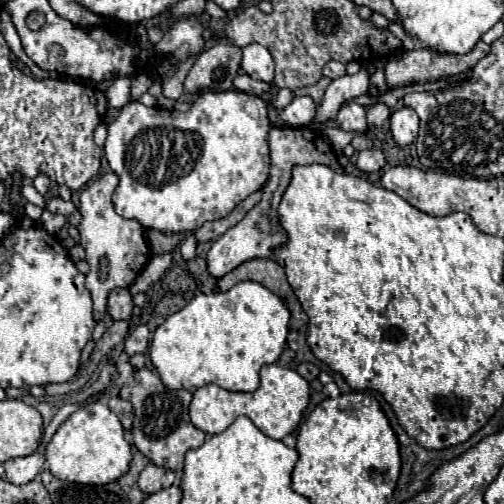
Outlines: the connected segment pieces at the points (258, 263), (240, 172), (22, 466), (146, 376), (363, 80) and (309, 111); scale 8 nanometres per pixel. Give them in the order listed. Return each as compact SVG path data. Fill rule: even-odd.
M251 259L247 263L241 263L237 269L229 271L225 277L217 281L217 287L221 291L231 289L239 281L257 281L275 295L281 297L283 303L289 305L289 309L295 307L295 293L287 283L285 271L273 261L273 259Z
M237 89L219 93L205 91L185 113L129 101L121 107L119 117L105 123L105 127L105 157L111 171L119 177L119 185L113 193L115 211L125 219L135 219L143 227L157 229L165 235L193 231L205 221L227 217L243 199L259 191L269 175L267 105L261 97Z
M39 453L9 459L3 465L5 473L7 473L7 481L11 481L13 485L25 485L25 483L29 483L29 481L33 481L37 477L43 463L45 463L45 457L39 455Z
M137 369L133 373L135 383L133 385L123 385L119 389L119 397L131 401L135 409L135 421L133 421L133 445L155 465L167 467L173 471L183 469L183 457L189 449L201 447L205 441L205 433L199 431L197 427L191 425L187 407L191 403L191 393L187 389L179 391L169 391L161 377L153 373L151 369Z
M361 67L361 71L357 75L343 75L339 79L333 79L331 85L325 89L323 101L317 107L317 115L315 115L313 123L323 125L323 123L335 119L339 107L345 101L367 95L369 93L369 75L371 73L365 67Z
M295 97L279 117L289 127L305 127L315 115L315 103L311 97Z

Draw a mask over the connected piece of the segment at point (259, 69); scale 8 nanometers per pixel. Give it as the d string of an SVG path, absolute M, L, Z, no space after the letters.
M251 43L251 45L247 45L243 49L241 69L253 79L261 79L265 83L273 83L275 61L271 59L271 53L267 51L267 47L263 47L259 43Z

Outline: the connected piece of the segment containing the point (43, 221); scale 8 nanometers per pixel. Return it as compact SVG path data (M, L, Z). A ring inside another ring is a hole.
M43 211L41 219L37 221L39 227L43 227L49 235L57 235L61 231L61 227L67 223L67 219L63 215L53 215L49 211Z

